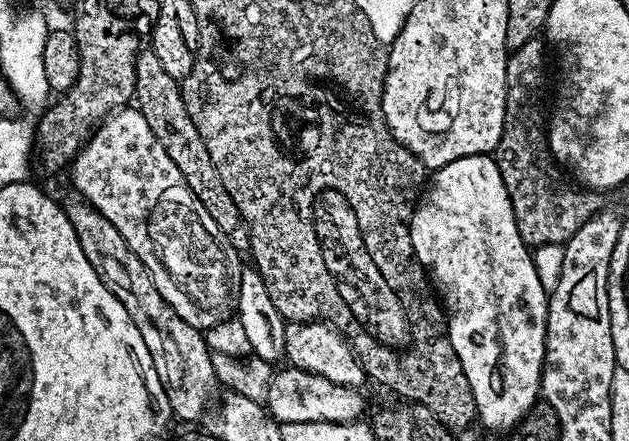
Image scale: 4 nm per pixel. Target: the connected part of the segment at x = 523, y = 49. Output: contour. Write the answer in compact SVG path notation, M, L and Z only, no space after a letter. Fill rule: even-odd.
M532 38L509 54L506 65L506 117L502 137L494 152L498 173L502 173L502 185L506 185L506 193L514 209L518 233L532 249L551 243L567 243L574 233L578 233L578 229L582 229L582 225L586 225L586 221L590 221L590 217L602 209L601 192L581 189L569 182L565 172L552 158L547 134L541 134L533 124L532 115L540 103L534 100L532 91L532 81L536 81L536 77L530 75L538 73L538 63L546 63L545 44L540 44L540 41Z

